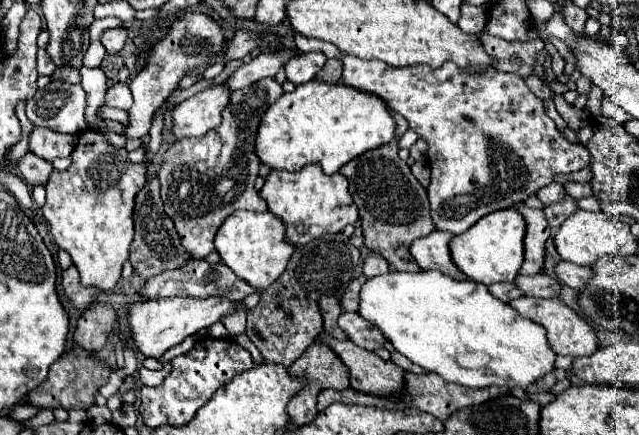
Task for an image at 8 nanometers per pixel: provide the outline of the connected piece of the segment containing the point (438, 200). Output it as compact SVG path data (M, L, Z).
M295 35L299 51L323 51L329 59L343 61L343 81L361 91L373 93L401 113L413 131L429 143L429 169L431 183L427 187L431 203L431 219L435 229L459 235L467 231L481 217L509 209L523 203L529 195L535 195L541 187L549 185L557 173L573 173L589 167L591 153L585 145L569 143L555 123L543 111L543 101L537 99L525 87L525 81L515 73L501 73L493 67L483 69L479 75L461 71L455 63L445 63L439 69L425 65L413 67L391 67L381 61L367 61L355 55L337 51L333 43L317 43L317 39L301 39Z

